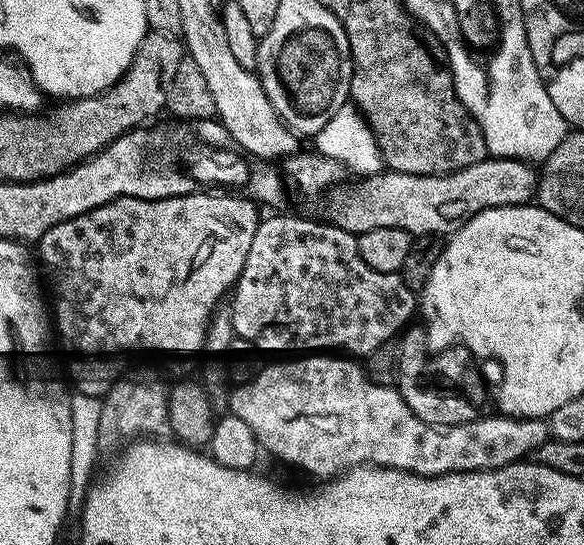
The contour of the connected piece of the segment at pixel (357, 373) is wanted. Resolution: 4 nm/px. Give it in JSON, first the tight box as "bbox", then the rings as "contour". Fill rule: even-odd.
{"bbox":[228,355,551,479],"contour":[[[302,355],[297,359],[278,359],[275,365],[263,364],[257,373],[249,379],[243,380],[243,385],[231,388],[228,393],[230,401],[229,412],[244,422],[252,429],[258,438],[259,446],[266,449],[274,457],[279,457],[282,461],[287,461],[290,465],[299,465],[306,473],[318,477],[314,479],[329,479],[337,477],[346,472],[347,469],[361,467],[364,465],[378,465],[381,469],[406,469],[409,473],[424,475],[425,477],[435,477],[445,473],[467,473],[477,469],[499,469],[505,465],[510,465],[513,461],[520,461],[529,458],[535,449],[540,447],[540,443],[549,441],[551,438],[549,424],[540,417],[507,417],[505,415],[493,415],[494,417],[479,416],[476,421],[469,421],[463,425],[448,425],[441,429],[436,425],[424,423],[404,403],[404,399],[399,395],[397,388],[388,385],[377,385],[366,373],[365,368],[357,360],[347,359],[342,355]]]}

